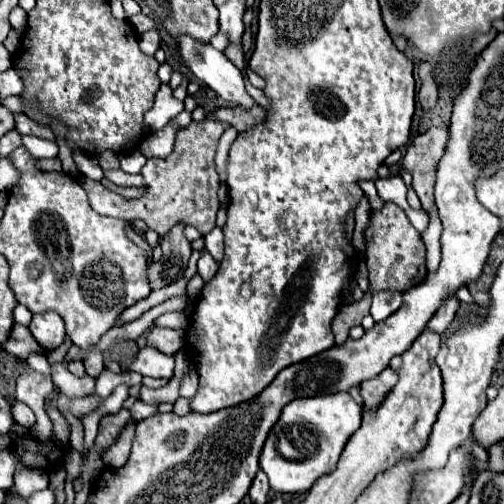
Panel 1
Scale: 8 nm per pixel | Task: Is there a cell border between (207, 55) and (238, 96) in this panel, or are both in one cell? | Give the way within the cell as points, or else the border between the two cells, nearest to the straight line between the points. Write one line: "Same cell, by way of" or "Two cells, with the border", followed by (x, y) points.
Same cell, by way of (218, 79)

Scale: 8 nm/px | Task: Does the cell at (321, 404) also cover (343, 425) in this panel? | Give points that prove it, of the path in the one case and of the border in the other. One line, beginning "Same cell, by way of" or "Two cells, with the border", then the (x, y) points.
Same cell, by way of (344, 417)

